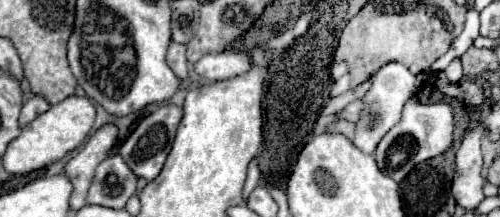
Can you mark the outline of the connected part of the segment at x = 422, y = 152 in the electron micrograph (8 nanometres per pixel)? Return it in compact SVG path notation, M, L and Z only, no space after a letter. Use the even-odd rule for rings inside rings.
M410 98L404 106L402 120L380 140L374 158L382 174L402 182L406 174L420 162L442 154L450 148L454 134L454 116L448 104L418 104L416 98Z

